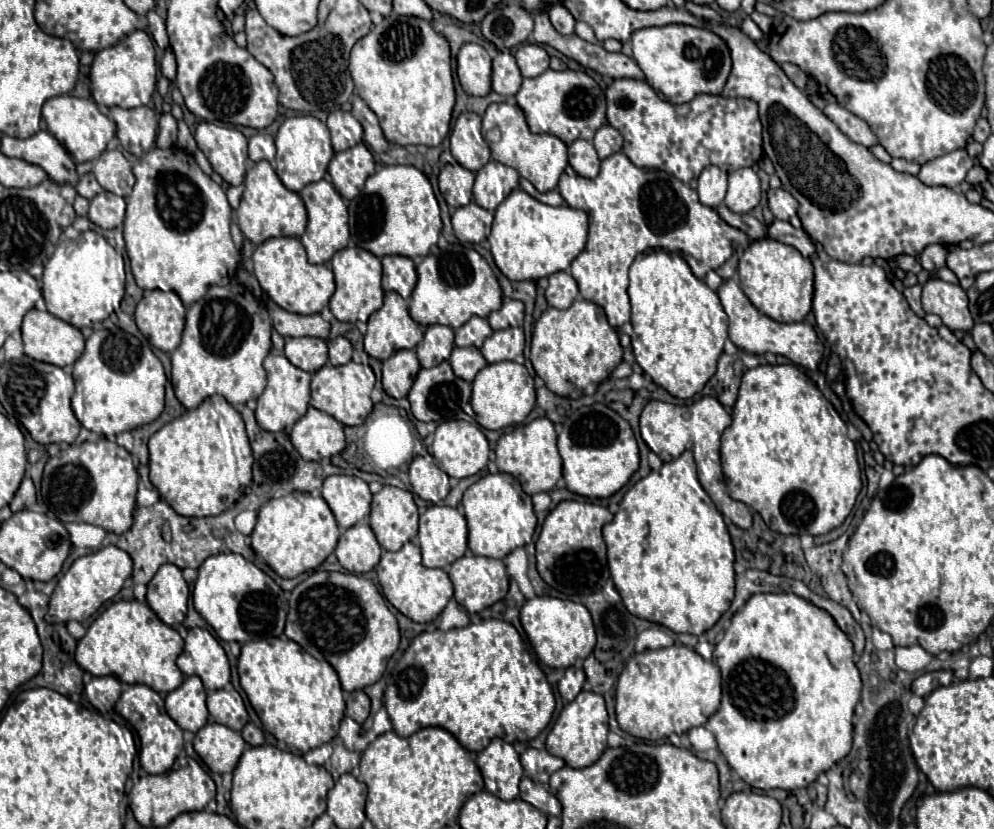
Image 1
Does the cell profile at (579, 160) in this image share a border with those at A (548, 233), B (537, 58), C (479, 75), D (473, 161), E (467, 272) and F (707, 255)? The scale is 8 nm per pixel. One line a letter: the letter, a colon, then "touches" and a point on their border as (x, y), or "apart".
A: apart
B: apart
C: apart
D: apart
E: apart
F: touches (590, 177)

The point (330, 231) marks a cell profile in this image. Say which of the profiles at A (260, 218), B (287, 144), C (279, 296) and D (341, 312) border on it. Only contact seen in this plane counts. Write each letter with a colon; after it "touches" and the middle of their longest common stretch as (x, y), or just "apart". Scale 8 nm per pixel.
A: touches (306, 212)
B: touches (312, 183)
C: touches (307, 258)
D: touches (335, 252)

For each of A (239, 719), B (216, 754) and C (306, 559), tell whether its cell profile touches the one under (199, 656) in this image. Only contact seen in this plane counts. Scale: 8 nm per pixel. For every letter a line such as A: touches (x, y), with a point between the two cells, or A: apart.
A: touches (217, 689)
B: apart
C: apart

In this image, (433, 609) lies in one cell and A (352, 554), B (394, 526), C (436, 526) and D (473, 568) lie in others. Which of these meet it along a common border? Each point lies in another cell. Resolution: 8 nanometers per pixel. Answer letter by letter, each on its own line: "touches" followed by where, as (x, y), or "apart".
A: touches (379, 560)
B: touches (400, 547)
C: touches (421, 559)
D: touches (451, 582)

